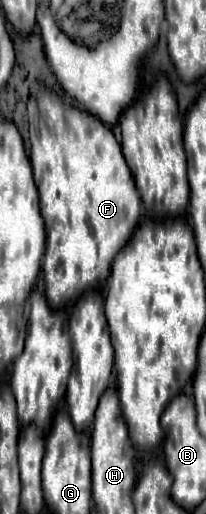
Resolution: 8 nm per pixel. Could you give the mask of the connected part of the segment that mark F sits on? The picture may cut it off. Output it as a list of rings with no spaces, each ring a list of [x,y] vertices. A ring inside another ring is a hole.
[[[35,90],[29,100],[29,140],[31,140],[31,166],[35,184],[41,198],[41,216],[47,230],[47,246],[42,259],[45,296],[51,308],[65,306],[77,300],[87,290],[99,290],[109,276],[115,254],[131,240],[139,216],[141,198],[125,164],[120,142],[113,132],[95,116],[73,106],[65,106],[51,90]]]

